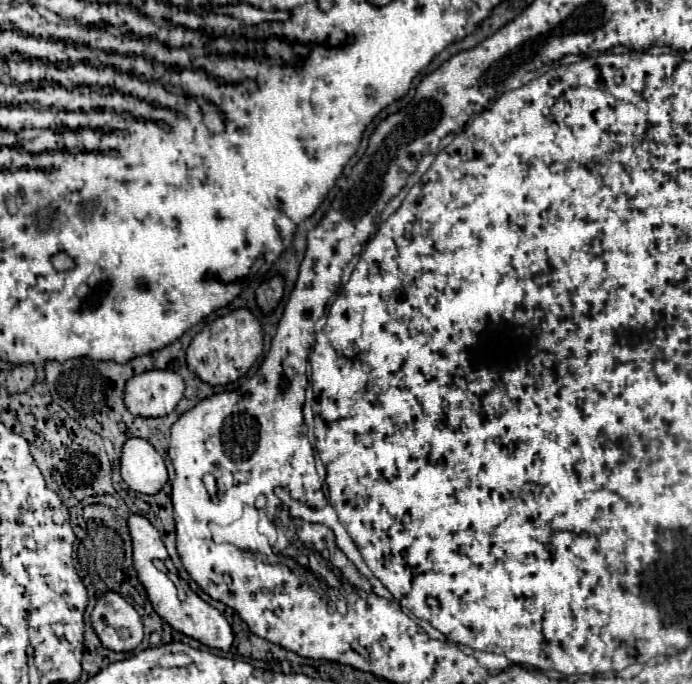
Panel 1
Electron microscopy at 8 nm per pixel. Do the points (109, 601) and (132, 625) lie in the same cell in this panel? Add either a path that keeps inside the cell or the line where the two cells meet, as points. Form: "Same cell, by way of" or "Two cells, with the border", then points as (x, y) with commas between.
Same cell, by way of (129, 615)

